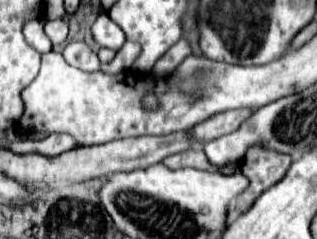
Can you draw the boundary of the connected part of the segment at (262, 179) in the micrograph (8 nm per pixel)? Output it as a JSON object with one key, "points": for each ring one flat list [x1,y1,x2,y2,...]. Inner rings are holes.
{"points":[[262,146,250,150,250,154,246,154,240,166,240,172,250,180,250,186,238,196,238,210,248,210,254,198,258,198,258,194,280,182,290,164,292,158,288,154,262,150]]}

